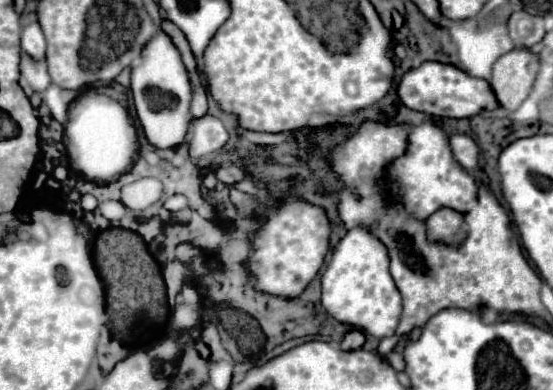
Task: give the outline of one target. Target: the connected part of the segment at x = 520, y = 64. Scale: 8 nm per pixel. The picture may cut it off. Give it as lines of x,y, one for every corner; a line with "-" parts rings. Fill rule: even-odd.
525,48
511,50
493,64
493,76
489,84
503,110
513,112
523,104
533,86
537,68
537,54

